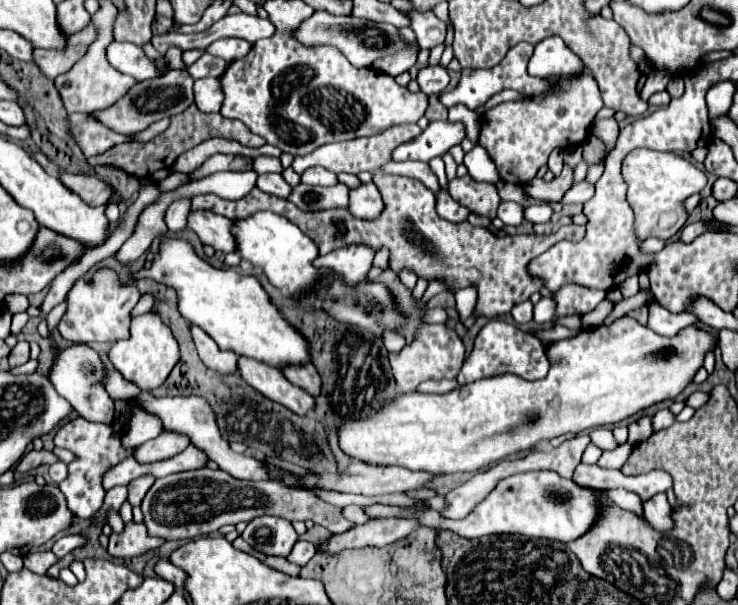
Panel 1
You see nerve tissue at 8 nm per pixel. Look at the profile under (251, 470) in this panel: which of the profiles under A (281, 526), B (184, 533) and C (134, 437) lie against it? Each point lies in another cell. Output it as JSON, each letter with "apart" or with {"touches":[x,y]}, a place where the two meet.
{"A":"apart","B":{"touches":[242,479]},"C":{"touches":[150,414]}}

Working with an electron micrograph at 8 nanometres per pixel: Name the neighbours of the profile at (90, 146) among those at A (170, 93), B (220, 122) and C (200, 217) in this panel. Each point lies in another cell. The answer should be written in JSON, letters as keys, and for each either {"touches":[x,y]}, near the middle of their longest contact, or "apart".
{"A":{"touches":[110,127]},"B":{"touches":[109,148]},"C":"apart"}

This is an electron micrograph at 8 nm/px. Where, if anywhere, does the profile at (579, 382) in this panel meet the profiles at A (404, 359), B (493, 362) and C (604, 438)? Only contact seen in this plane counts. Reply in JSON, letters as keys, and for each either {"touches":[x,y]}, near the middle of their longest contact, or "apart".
{"A":{"touches":[406,392]},"B":{"touches":[515,374]},"C":{"touches":[599,426]}}

